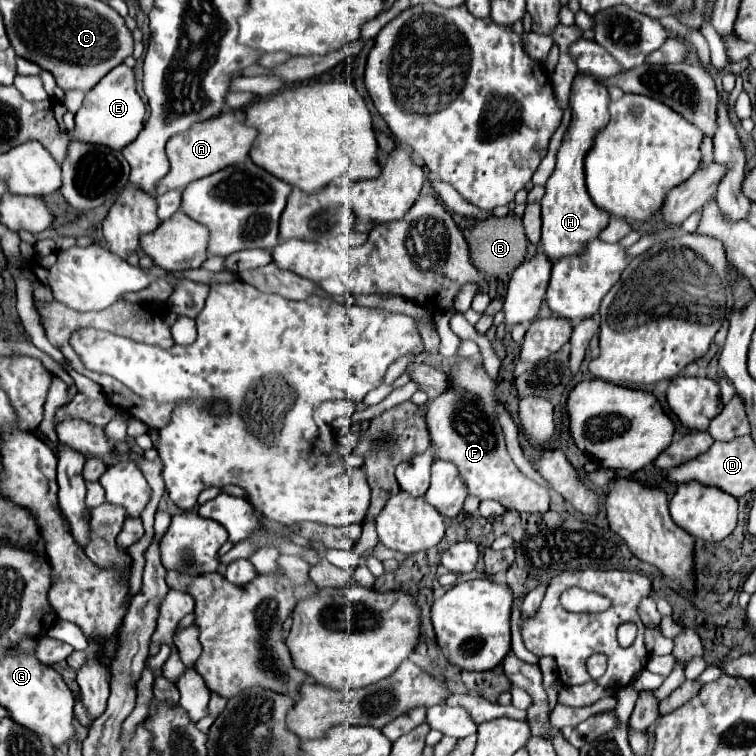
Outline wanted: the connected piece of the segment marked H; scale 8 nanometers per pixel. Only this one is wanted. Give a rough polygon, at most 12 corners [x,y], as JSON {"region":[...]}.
{"region":[[594,76],[572,82],[572,122],[542,198],[540,250],[582,256],[612,216],[594,208],[584,156],[608,116]]}

